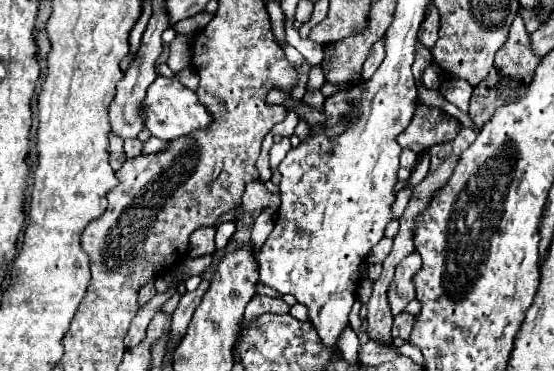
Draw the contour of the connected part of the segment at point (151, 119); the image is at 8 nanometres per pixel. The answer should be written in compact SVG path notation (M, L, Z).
M157 76L157 80L147 90L143 108L145 108L145 126L151 130L153 136L163 140L173 140L191 134L193 130L207 130L213 124L213 114L199 102L197 94L185 88L177 78Z

